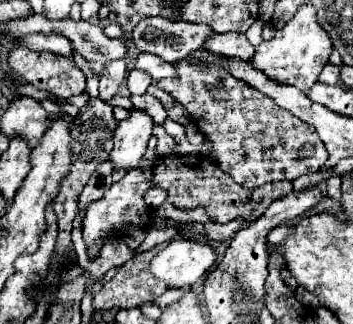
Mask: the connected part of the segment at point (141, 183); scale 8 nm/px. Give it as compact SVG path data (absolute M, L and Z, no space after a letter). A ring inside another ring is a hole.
M130 169L118 183L114 183L102 199L94 201L88 205L86 209L86 217L84 217L84 223L82 223L82 233L84 233L84 241L88 245L88 257L90 259L96 259L100 249L102 249L102 243L98 241L106 231L122 231L122 225L124 223L132 223L132 225L148 225L150 221L150 207L142 201L142 195L146 189L150 189L150 181L142 177L142 171L140 169Z

